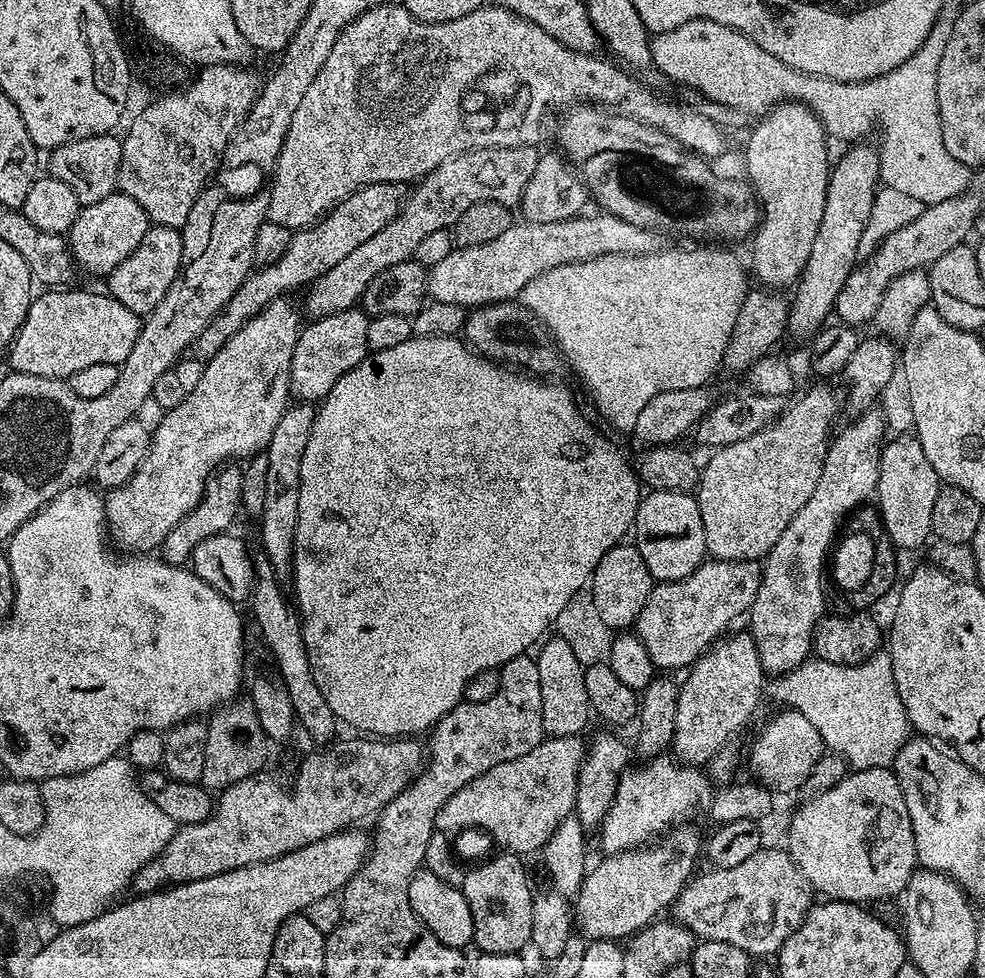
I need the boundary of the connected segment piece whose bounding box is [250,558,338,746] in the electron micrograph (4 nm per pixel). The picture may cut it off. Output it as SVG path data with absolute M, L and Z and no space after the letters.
M263 558L257 559L254 564L256 580L252 583L252 616L256 619L256 628L276 663L278 679L284 684L292 699L295 719L299 727L308 728L308 732L317 740L317 745L328 746L337 739L336 727L338 721L330 710L330 702L322 698L322 690L318 690L318 682L314 682L314 670L310 666L308 651L302 638L300 617L293 601L284 597L284 588L281 581L274 574L270 562Z

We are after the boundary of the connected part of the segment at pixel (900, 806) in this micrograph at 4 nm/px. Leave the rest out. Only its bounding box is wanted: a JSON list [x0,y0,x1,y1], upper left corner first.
[786,768,918,906]

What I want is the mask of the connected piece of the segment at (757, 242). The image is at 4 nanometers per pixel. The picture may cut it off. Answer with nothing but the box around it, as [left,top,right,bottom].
[744,103,830,290]

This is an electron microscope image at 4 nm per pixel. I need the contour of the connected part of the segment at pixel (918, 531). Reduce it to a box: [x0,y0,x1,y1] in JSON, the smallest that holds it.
[874,434,942,550]

